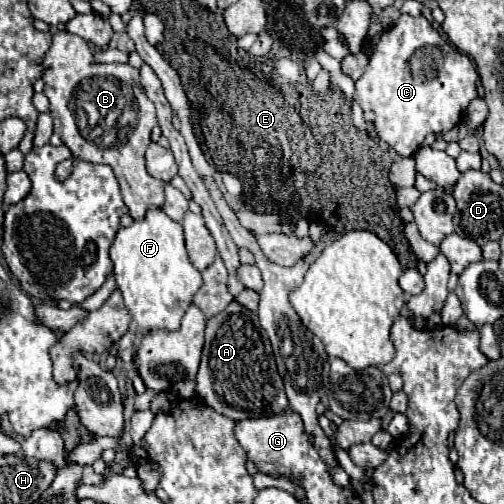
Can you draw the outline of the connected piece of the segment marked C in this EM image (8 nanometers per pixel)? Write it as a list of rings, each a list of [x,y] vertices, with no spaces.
[[[402,13],[398,23],[382,33],[376,51],[370,55],[364,75],[356,81],[356,91],[358,91],[360,107],[372,109],[376,115],[374,127],[378,137],[386,141],[400,157],[410,157],[414,155],[416,147],[422,145],[426,135],[450,131],[454,125],[458,125],[464,119],[464,111],[470,99],[478,95],[476,79],[478,79],[478,73],[472,61],[466,55],[462,55],[454,45],[450,45],[432,27],[430,21],[426,21],[422,15],[410,17]]]

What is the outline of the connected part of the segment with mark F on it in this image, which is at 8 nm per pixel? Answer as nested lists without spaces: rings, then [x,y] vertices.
[[[148,209],[146,217],[130,227],[120,227],[110,247],[114,279],[124,295],[124,305],[132,315],[138,335],[150,329],[178,329],[186,307],[202,285],[200,271],[190,263],[184,247],[182,225],[172,221],[162,209]]]

